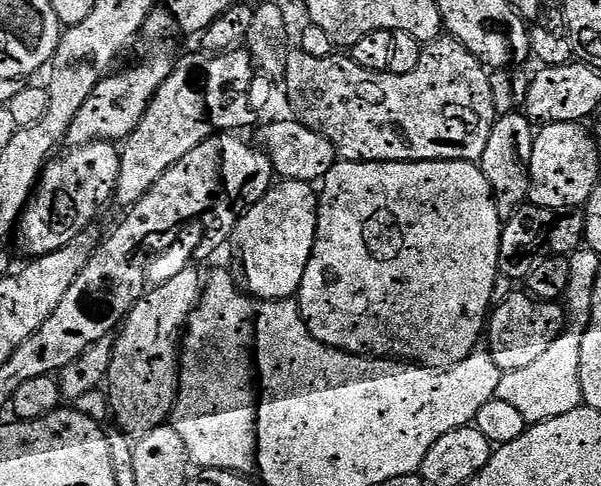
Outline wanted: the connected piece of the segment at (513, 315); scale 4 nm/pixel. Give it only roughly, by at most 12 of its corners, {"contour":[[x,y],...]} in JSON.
{"contour":[[522,291],[492,308],[487,350],[503,373],[566,329],[566,308]]}

